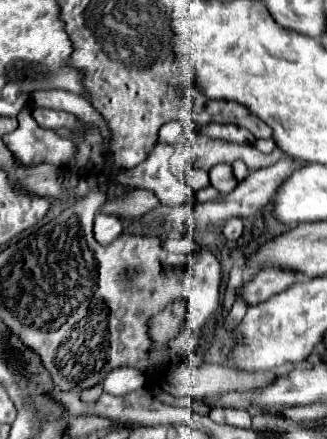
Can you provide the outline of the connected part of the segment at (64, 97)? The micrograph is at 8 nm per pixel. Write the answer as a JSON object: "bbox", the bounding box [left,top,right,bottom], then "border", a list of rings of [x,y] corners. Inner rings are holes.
{"bbox":[31,90,107,136],"border":[[[35,90],[31,94],[31,100],[33,100],[33,106],[43,106],[43,108],[57,108],[57,110],[65,110],[65,112],[71,112],[75,114],[79,120],[85,120],[97,128],[101,128],[101,132],[107,136],[107,130],[105,130],[105,122],[103,118],[91,108],[91,104],[77,96],[77,94],[71,94],[67,90]]]}

